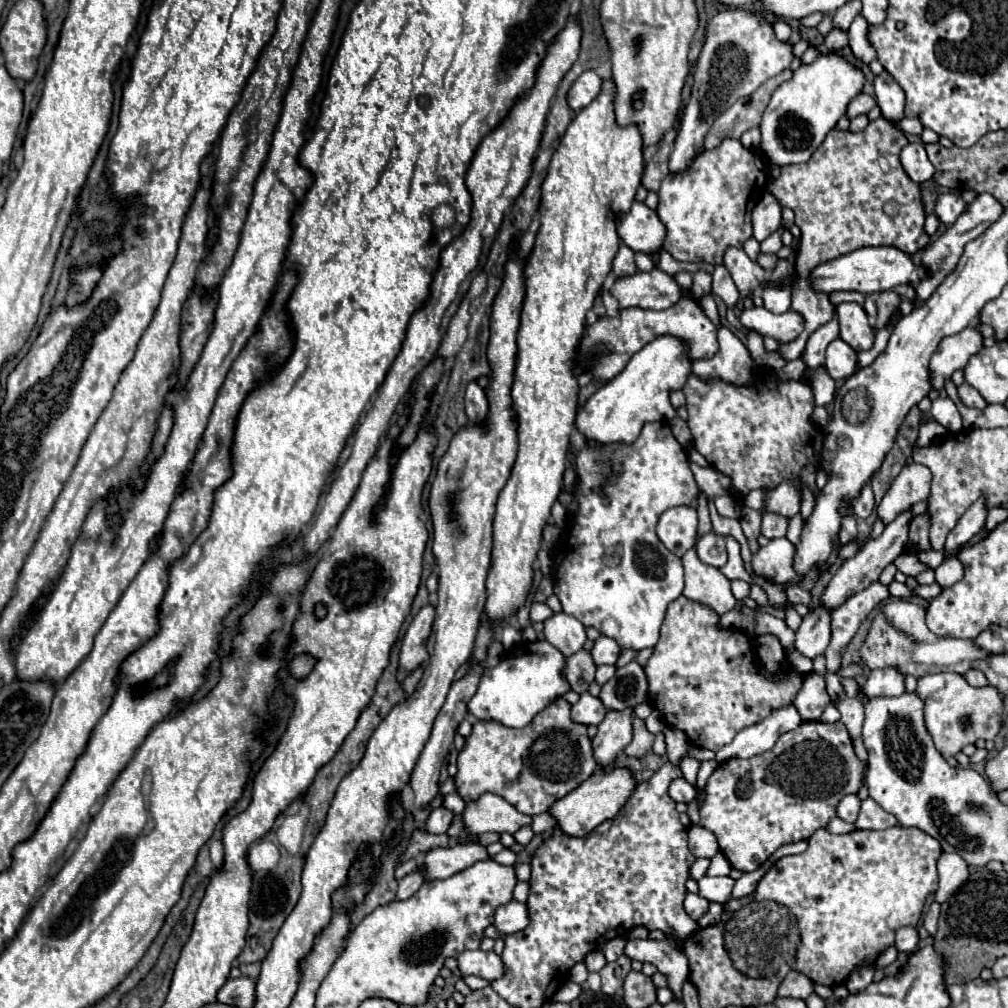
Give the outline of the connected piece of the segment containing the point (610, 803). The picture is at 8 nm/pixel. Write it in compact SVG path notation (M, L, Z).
M618 767L608 773L596 773L590 779L586 779L580 787L576 787L572 793L568 793L560 801L556 801L556 805L552 805L552 809L550 809L550 813L556 817L560 829L564 829L564 833L568 833L572 837L584 837L600 823L614 819L620 813L620 809L626 805L630 795L634 793L636 785L638 783L634 779L634 773L628 767Z

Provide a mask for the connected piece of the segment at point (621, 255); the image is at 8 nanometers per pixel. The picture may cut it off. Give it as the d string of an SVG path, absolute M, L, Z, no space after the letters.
M624 243L620 245L620 251L612 263L612 271L616 273L616 277L630 277L634 275L638 269L636 269L636 263L634 263L634 251L628 249Z

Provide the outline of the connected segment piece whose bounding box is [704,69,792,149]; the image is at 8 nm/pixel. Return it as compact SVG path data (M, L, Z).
M784 69L780 75L768 79L766 83L762 83L752 95L742 97L740 101L736 101L728 111L724 111L710 127L710 131L704 137L704 149L714 149L716 145L720 145L720 141L724 141L726 137L732 139L740 139L740 135L752 127L760 125L762 113L774 93L774 89L788 81L788 77L792 77L790 69Z

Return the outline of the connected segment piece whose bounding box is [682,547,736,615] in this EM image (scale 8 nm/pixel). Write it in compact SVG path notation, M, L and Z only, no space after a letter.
M696 547L684 553L682 563L686 575L684 595L688 599L708 605L720 615L736 607L736 597L730 591L730 579L720 569L704 565L696 555Z

